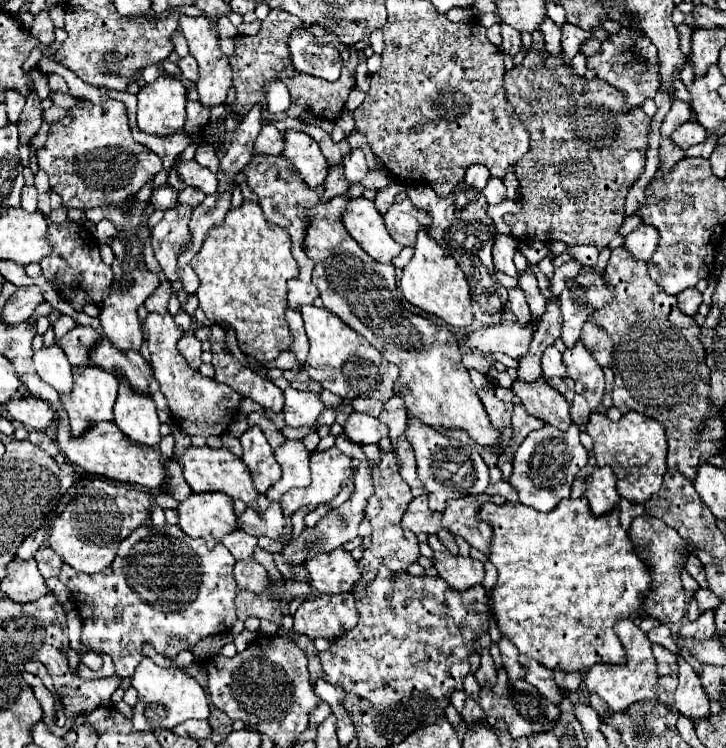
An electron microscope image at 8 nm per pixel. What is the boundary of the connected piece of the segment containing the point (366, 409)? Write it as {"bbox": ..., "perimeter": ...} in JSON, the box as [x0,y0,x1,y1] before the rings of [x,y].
{"bbox":[352,399,382,417],"perimeter":[[[354,399],[352,405],[354,405],[354,411],[368,413],[372,417],[378,417],[378,413],[382,411],[382,401],[376,401],[376,399]]]}

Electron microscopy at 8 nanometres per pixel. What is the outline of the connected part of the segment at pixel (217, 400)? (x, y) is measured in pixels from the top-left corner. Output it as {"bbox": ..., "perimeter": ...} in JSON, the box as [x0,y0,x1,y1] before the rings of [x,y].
{"bbox":[146,313,242,437],"perimeter":[[[149,313],[146,317],[146,329],[148,329],[148,349],[152,357],[150,363],[154,369],[154,377],[160,383],[160,391],[168,399],[168,407],[172,411],[174,421],[188,435],[202,435],[202,437],[224,435],[236,411],[240,409],[242,395],[230,389],[228,385],[220,385],[214,379],[202,377],[198,371],[194,371],[188,365],[188,361],[180,355],[176,347],[176,343],[184,335],[184,329],[174,323],[169,313],[165,315]]]}

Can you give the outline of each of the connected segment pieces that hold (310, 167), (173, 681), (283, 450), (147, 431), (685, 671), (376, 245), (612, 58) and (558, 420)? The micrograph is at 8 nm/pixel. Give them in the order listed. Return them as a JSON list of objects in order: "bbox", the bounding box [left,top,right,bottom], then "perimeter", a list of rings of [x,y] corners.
[{"bbox":[282,129,328,189],"perimeter":[[[286,129],[282,157],[294,165],[294,169],[300,173],[302,181],[310,189],[316,189],[318,185],[324,183],[328,175],[326,157],[322,155],[318,143],[308,133]]]},{"bbox":[132,657,208,731],"perimeter":[[[144,657],[136,667],[132,677],[132,687],[138,691],[138,703],[134,705],[132,723],[138,731],[156,731],[156,729],[174,729],[186,719],[208,719],[208,699],[204,689],[190,679],[182,669],[164,669]]]},{"bbox":[266,439,310,501],"perimeter":[[[287,439],[275,449],[274,454],[281,466],[282,477],[276,485],[272,485],[272,491],[268,491],[266,497],[270,501],[280,501],[288,489],[306,487],[310,483],[310,449],[306,449],[302,439]]]},{"bbox":[114,381,160,447],"perimeter":[[[122,381],[114,405],[114,417],[118,429],[132,441],[150,447],[160,443],[160,421],[150,393],[136,393]]]},{"bbox":[674,657,710,721],"perimeter":[[[678,657],[678,665],[680,665],[680,673],[678,673],[680,683],[674,693],[676,711],[680,715],[688,717],[690,721],[708,719],[710,703],[708,703],[708,697],[704,695],[704,689],[700,685],[700,677],[694,673],[694,669],[682,657]]]},{"bbox":[342,197,402,263],"perimeter":[[[366,197],[348,199],[342,213],[342,223],[352,239],[380,263],[390,263],[402,251],[402,247],[386,231],[386,225],[374,207],[374,201],[368,201]]]},{"bbox":[586,29,660,113],"perimeter":[[[622,29],[610,35],[602,43],[600,53],[586,57],[586,67],[592,69],[598,79],[602,79],[604,83],[610,83],[612,87],[616,87],[626,95],[624,113],[628,113],[634,107],[642,107],[644,101],[654,99],[654,95],[660,89],[660,59],[658,59],[656,45],[648,37],[632,29]]]},{"bbox":[512,379,570,431],"perimeter":[[[544,379],[534,381],[532,385],[520,385],[520,381],[514,381],[512,391],[520,397],[524,409],[532,415],[542,419],[544,423],[566,431],[570,427],[570,405],[568,401],[552,387],[548,387],[548,383]]]}]

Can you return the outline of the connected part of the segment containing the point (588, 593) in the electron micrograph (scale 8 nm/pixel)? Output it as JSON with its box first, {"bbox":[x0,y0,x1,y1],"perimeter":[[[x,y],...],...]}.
{"bbox":[478,497,652,673],"perimeter":[[[582,497],[582,499],[564,499],[550,513],[540,513],[522,503],[516,503],[516,505],[512,505],[512,503],[504,503],[504,505],[482,503],[478,517],[492,527],[488,559],[498,569],[498,581],[490,593],[490,609],[492,609],[492,615],[494,615],[494,621],[496,621],[500,633],[504,637],[508,637],[520,651],[520,655],[518,655],[520,665],[528,667],[528,661],[538,661],[540,665],[544,665],[548,669],[560,669],[560,671],[572,673],[572,671],[586,671],[596,663],[616,663],[616,665],[625,663],[624,647],[620,645],[620,639],[616,637],[616,633],[612,629],[620,619],[640,619],[640,609],[644,607],[644,597],[646,597],[644,593],[648,591],[648,585],[652,579],[650,579],[648,567],[644,565],[644,561],[640,561],[638,553],[634,551],[634,545],[632,545],[628,533],[624,533],[624,529],[618,523],[618,509],[614,509],[612,513],[606,513],[604,517],[592,517],[592,513],[588,509],[588,501],[584,501],[584,497]]]}

